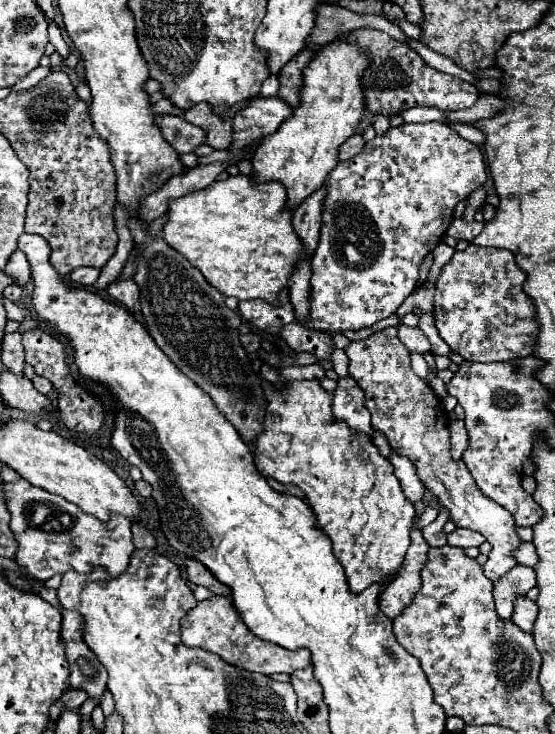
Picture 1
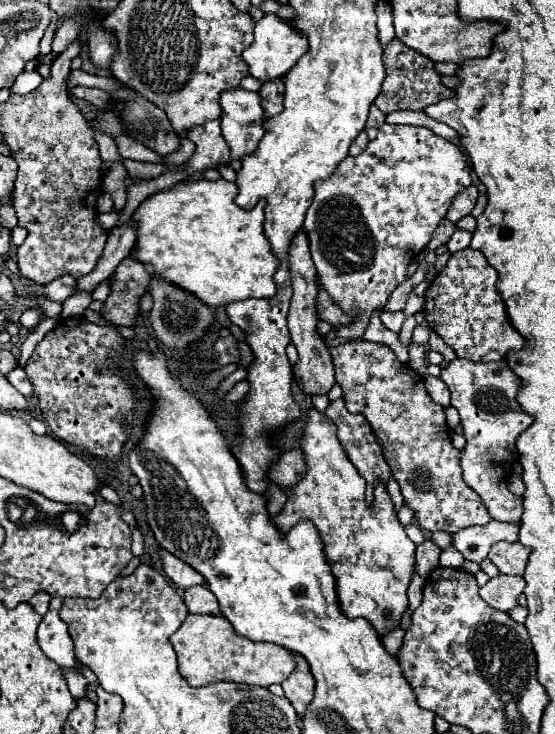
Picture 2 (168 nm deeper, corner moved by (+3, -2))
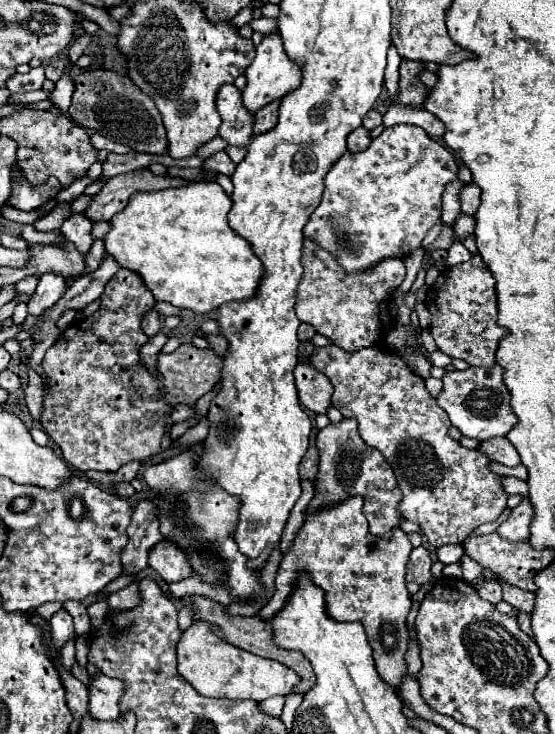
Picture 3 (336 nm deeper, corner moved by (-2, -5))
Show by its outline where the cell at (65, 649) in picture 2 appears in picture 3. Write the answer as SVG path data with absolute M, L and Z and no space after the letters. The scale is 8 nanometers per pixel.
M59 610L51 616L49 620L51 626L51 640L57 648L61 648L61 644L65 644L69 638L75 638L75 628L73 628L73 618L67 610Z

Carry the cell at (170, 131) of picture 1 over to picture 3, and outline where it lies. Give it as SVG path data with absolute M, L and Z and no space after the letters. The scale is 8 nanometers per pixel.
M95 70L79 74L75 80L75 94L69 106L69 118L93 130L117 144L125 144L131 150L145 154L165 154L167 136L161 122L161 114L155 108L153 100L135 86L129 76L111 72L111 70Z

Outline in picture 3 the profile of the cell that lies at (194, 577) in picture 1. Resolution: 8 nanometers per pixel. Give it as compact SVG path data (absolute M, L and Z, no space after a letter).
M161 540L149 550L149 566L165 582L179 582L191 576L191 568L185 554L177 544L171 544L169 540Z

